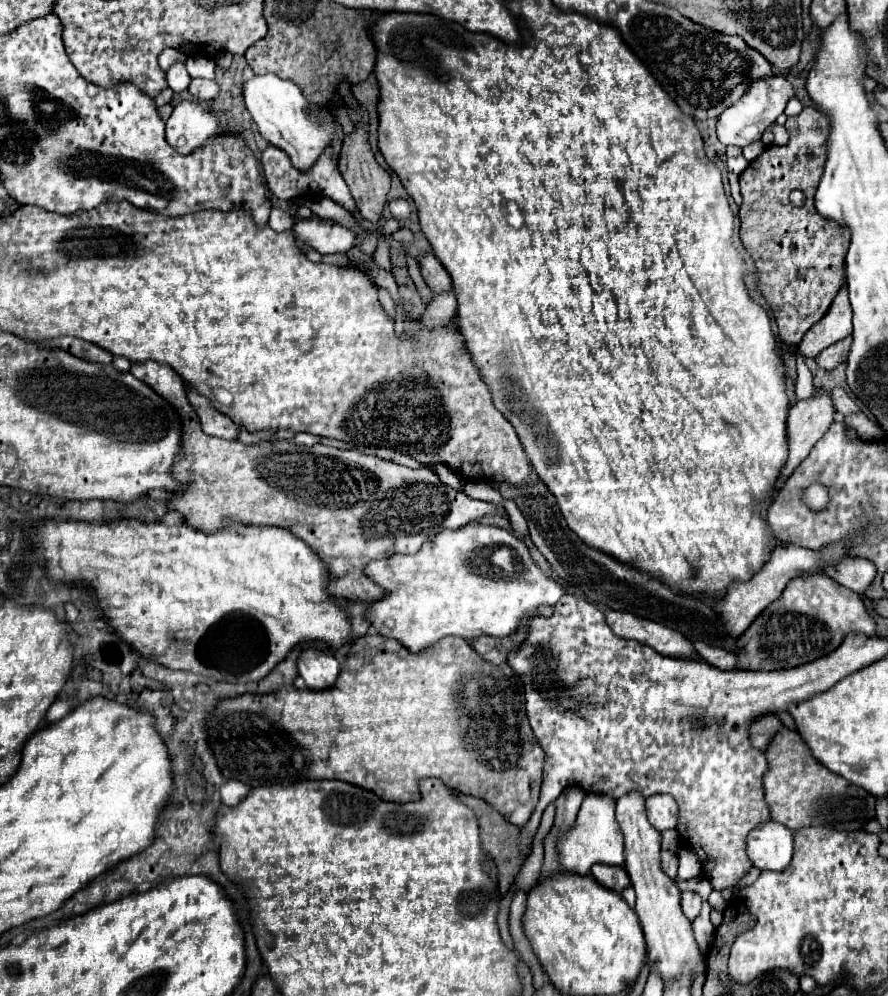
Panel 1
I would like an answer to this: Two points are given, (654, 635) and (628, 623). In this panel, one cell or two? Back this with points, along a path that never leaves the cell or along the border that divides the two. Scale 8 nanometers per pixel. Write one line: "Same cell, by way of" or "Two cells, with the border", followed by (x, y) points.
Same cell, by way of (647, 635)

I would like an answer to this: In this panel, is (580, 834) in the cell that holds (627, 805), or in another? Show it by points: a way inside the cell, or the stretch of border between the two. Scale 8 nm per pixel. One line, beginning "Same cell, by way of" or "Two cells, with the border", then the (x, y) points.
Two cells, with the border (615, 799), (615, 815), (617, 816), (619, 825), (622, 829), (623, 837), (625, 838), (625, 867)

